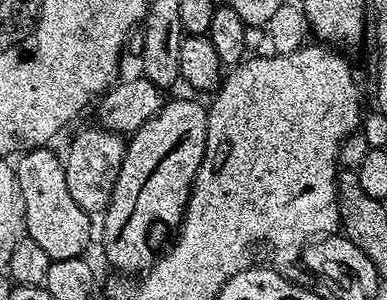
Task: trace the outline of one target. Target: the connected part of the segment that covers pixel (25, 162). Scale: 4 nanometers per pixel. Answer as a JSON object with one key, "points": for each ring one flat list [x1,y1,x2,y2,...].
{"points":[[50,148,27,150,17,159,18,190,24,200,24,216,26,217,28,237,36,244,40,244,40,248,44,248,44,252,48,252,48,256,52,260,68,260,87,253,85,250,86,245,90,242,92,218,91,215,84,212,84,208,80,208,80,204,76,204,76,200,72,200,72,195,68,193,68,180,64,180,63,159,59,155,57,158,52,151,53,149]]}

